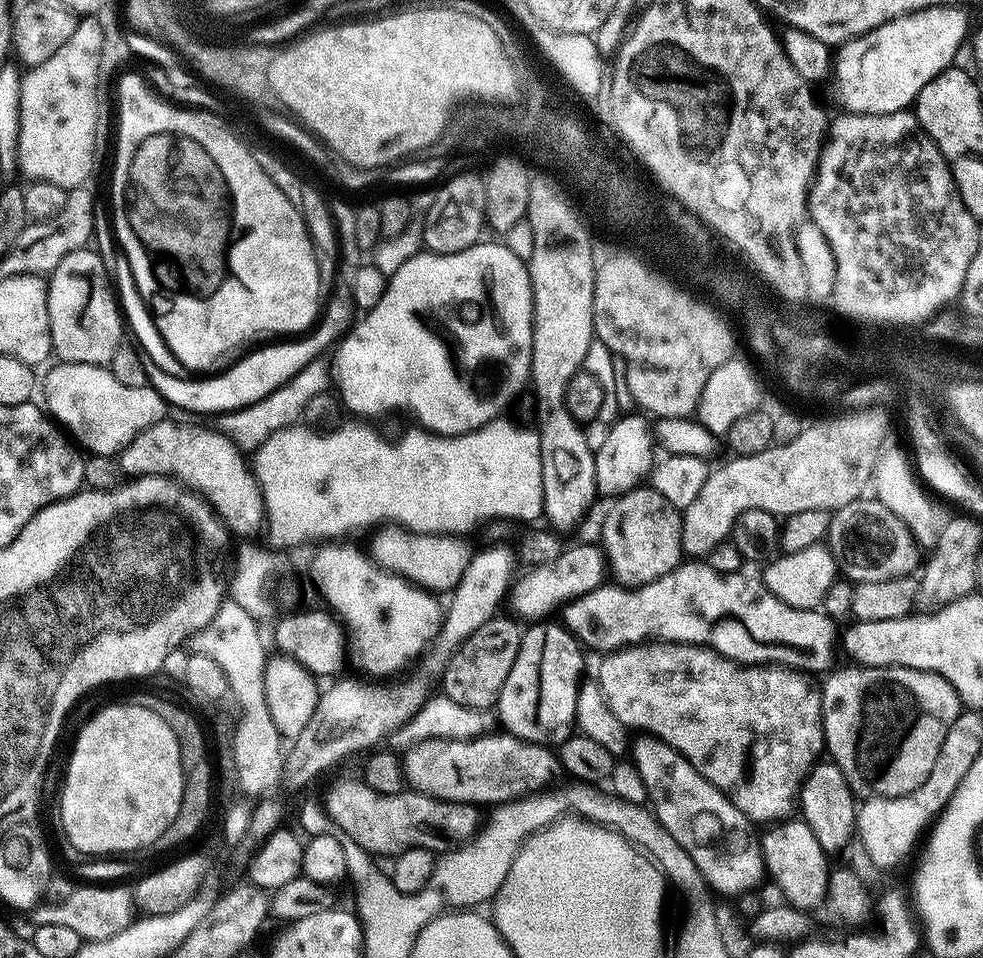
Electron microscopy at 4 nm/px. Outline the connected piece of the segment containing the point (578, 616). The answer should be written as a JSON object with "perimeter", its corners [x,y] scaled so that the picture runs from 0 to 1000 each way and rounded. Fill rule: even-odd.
{"perimeter":[[[696,587],[691,592],[685,594],[684,597],[665,605],[657,611],[649,611],[647,613],[632,613],[632,612],[611,612],[592,620],[586,625],[580,625],[573,632],[572,650],[591,673],[602,676],[607,676],[610,683],[626,681],[632,676],[641,676],[656,670],[683,670],[686,672],[711,672],[714,676],[723,676],[730,685],[737,685],[740,689],[748,690],[754,695],[792,695],[796,697],[804,697],[815,704],[823,704],[822,701],[838,701],[843,700],[844,687],[846,685],[846,666],[851,665],[852,660],[849,660],[851,652],[848,650],[845,643],[839,643],[837,638],[829,635],[812,636],[808,633],[801,632],[800,628],[793,627],[788,620],[784,619],[777,610],[776,604],[765,601],[757,601],[756,596],[748,597],[747,599],[730,599],[730,595],[726,595],[719,587]]]}

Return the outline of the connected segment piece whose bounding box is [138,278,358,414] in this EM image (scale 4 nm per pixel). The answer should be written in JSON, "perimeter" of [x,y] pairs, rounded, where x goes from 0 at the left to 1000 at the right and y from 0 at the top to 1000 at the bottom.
{"perimeter":[[[346,290],[338,296],[336,308],[316,344],[300,353],[290,354],[293,355],[290,359],[273,359],[270,363],[246,373],[241,380],[234,381],[229,388],[224,388],[221,392],[212,392],[209,397],[177,395],[161,386],[153,370],[144,366],[140,366],[141,380],[148,386],[148,395],[153,404],[164,415],[170,418],[176,427],[188,426],[191,430],[220,430],[219,432],[233,431],[253,422],[262,421],[264,416],[270,416],[277,408],[283,407],[293,397],[299,395],[312,379],[330,367],[328,365],[333,359],[341,360],[349,352],[350,348],[358,341],[363,326],[364,323],[358,310],[358,293],[354,290],[350,292]]]}

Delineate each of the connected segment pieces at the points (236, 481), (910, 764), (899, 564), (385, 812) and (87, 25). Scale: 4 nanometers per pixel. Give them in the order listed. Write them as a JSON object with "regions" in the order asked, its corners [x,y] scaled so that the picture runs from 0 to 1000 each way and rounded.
{"regions":[[[[168,436],[158,442],[155,447],[144,448],[134,456],[126,468],[120,472],[120,481],[123,494],[131,498],[141,496],[173,496],[177,499],[184,499],[189,502],[188,506],[204,514],[209,521],[216,527],[220,537],[228,545],[235,558],[254,562],[258,555],[268,550],[269,532],[264,521],[264,506],[260,502],[253,483],[245,471],[233,459],[229,453],[222,449],[191,449],[181,445],[174,437]]],[[[878,695],[863,696],[867,697],[859,697],[856,701],[850,703],[847,700],[845,705],[841,707],[843,710],[839,712],[838,718],[836,717],[834,737],[836,740],[838,775],[840,778],[841,788],[844,790],[844,793],[855,802],[857,808],[860,810],[861,816],[864,818],[868,828],[870,828],[872,832],[888,833],[896,831],[897,833],[907,834],[910,831],[922,831],[927,827],[934,825],[934,823],[941,818],[946,812],[946,808],[954,795],[954,789],[958,783],[958,777],[962,775],[962,768],[966,766],[966,760],[970,758],[970,754],[977,748],[979,742],[979,732],[976,723],[973,722],[973,717],[969,716],[963,708],[956,706],[955,703],[937,701],[935,697],[881,697]]],[[[872,520],[869,524],[859,526],[856,531],[847,533],[844,541],[840,571],[847,580],[854,600],[871,610],[927,602],[929,600],[928,596],[932,593],[932,584],[938,579],[932,563],[929,562],[926,553],[918,544],[899,527],[898,523],[894,520],[887,520],[887,522],[879,521]]],[[[366,812],[358,816],[348,815],[339,825],[334,837],[332,835],[332,847],[339,858],[343,859],[352,871],[356,871],[368,887],[377,890],[383,896],[388,896],[387,894],[402,896],[418,885],[431,885],[443,891],[456,890],[475,881],[490,863],[489,844],[483,839],[447,835],[422,825],[412,825],[405,829],[385,829],[385,825],[380,825]]],[[[96,15],[78,20],[75,35],[47,65],[30,70],[23,76],[20,100],[20,142],[18,175],[33,188],[55,190],[67,198],[82,195],[94,180],[94,166],[98,163],[98,94],[101,49],[104,28]]]]}

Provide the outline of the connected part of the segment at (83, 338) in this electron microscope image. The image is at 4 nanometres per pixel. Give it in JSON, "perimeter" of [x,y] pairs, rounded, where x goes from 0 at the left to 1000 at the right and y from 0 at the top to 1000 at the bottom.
{"perimeter":[[[89,258],[67,265],[48,289],[53,365],[58,375],[67,380],[110,382],[113,372],[124,358],[124,326],[120,320],[119,306],[112,295],[108,271],[94,262]]]}

